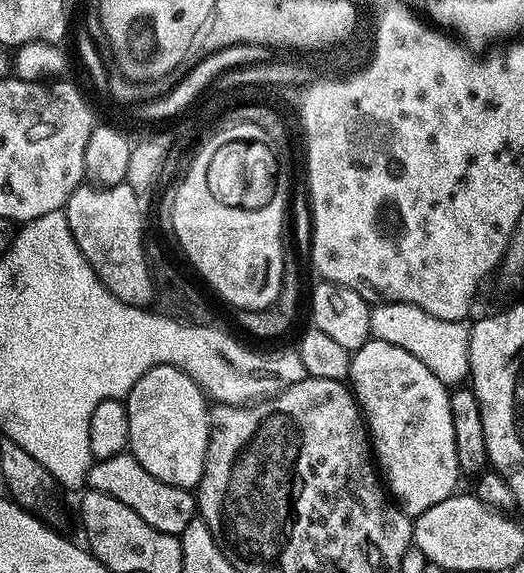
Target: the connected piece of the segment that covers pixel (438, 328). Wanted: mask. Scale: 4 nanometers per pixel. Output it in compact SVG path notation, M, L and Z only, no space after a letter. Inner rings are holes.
M379 302L372 307L369 318L372 337L384 340L393 346L401 346L401 350L409 350L413 358L425 362L437 378L448 386L459 386L468 379L471 367L469 366L469 338L470 327L462 320L442 320L433 318L412 304L388 304Z

